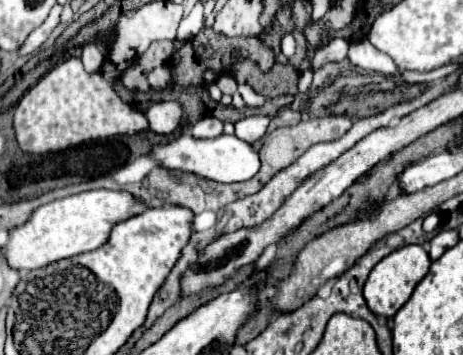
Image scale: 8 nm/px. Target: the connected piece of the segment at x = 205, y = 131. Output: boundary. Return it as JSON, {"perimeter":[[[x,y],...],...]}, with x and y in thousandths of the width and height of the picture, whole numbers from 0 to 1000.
{"perimeter":[[[438,330],[425,341],[425,352],[417,352],[413,380],[425,392],[443,392],[443,386],[473,386],[482,375],[482,346],[464,330]]]}

